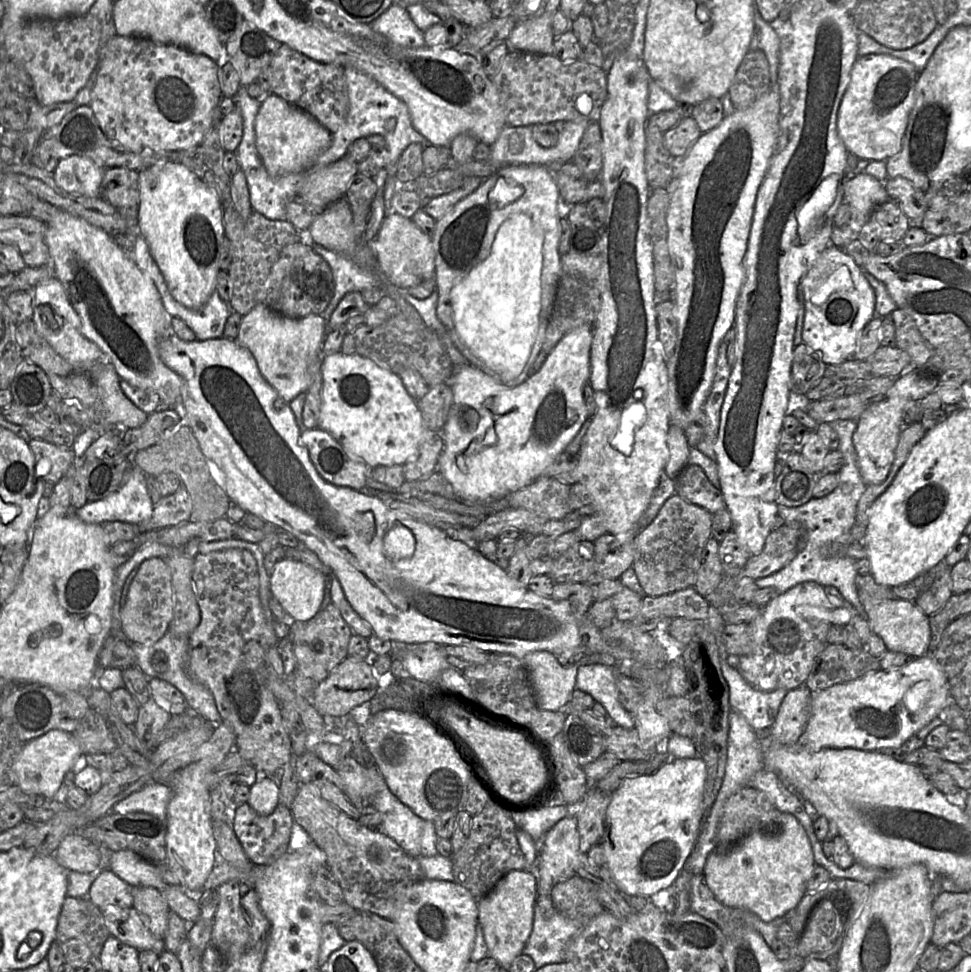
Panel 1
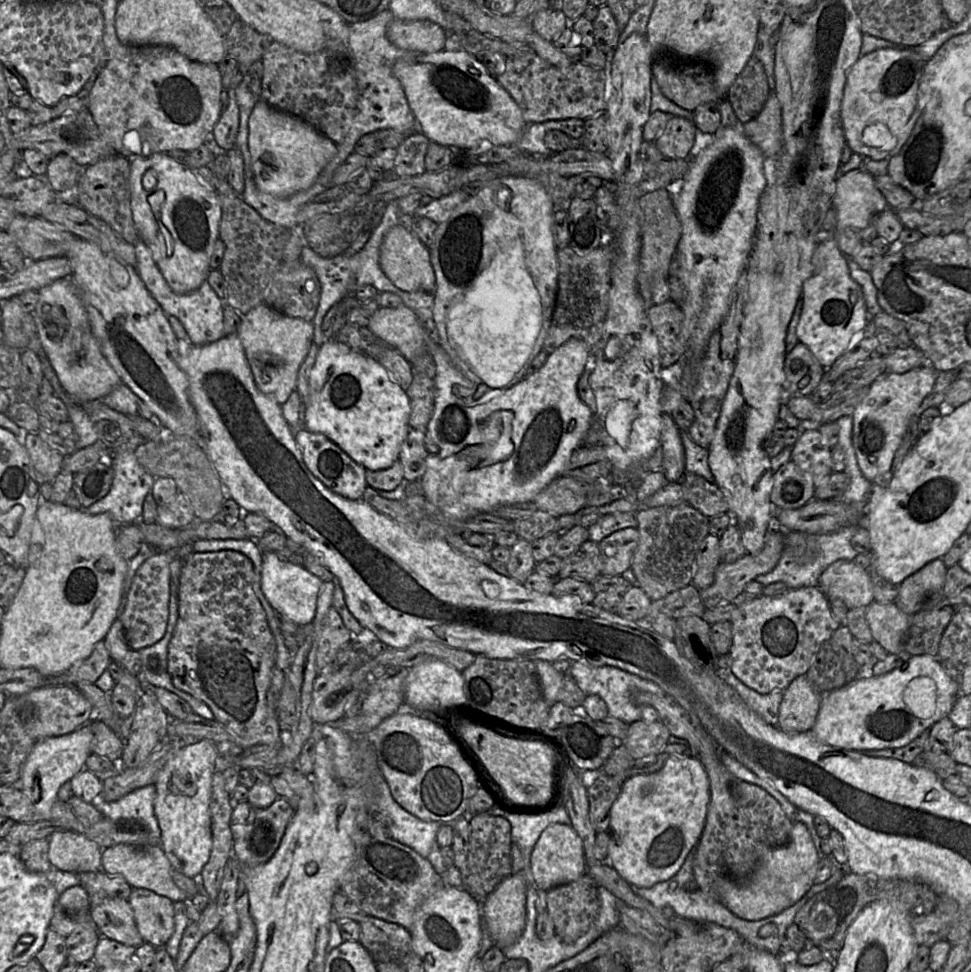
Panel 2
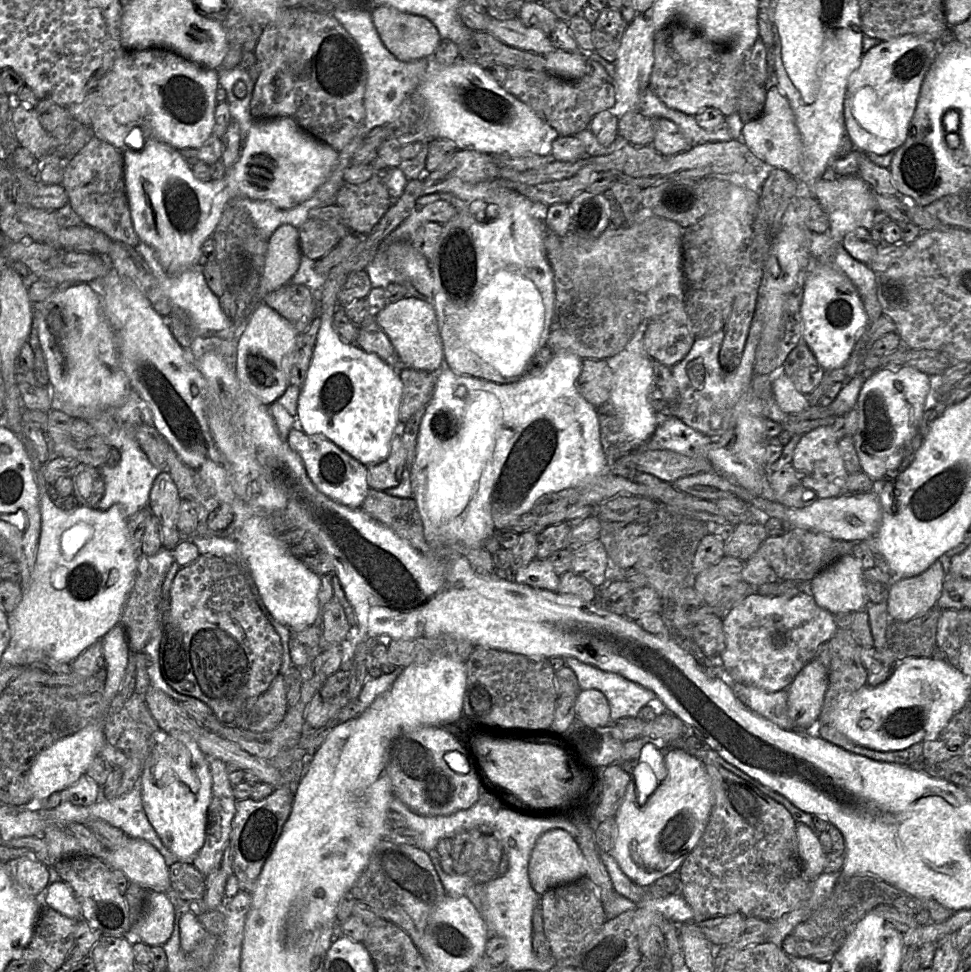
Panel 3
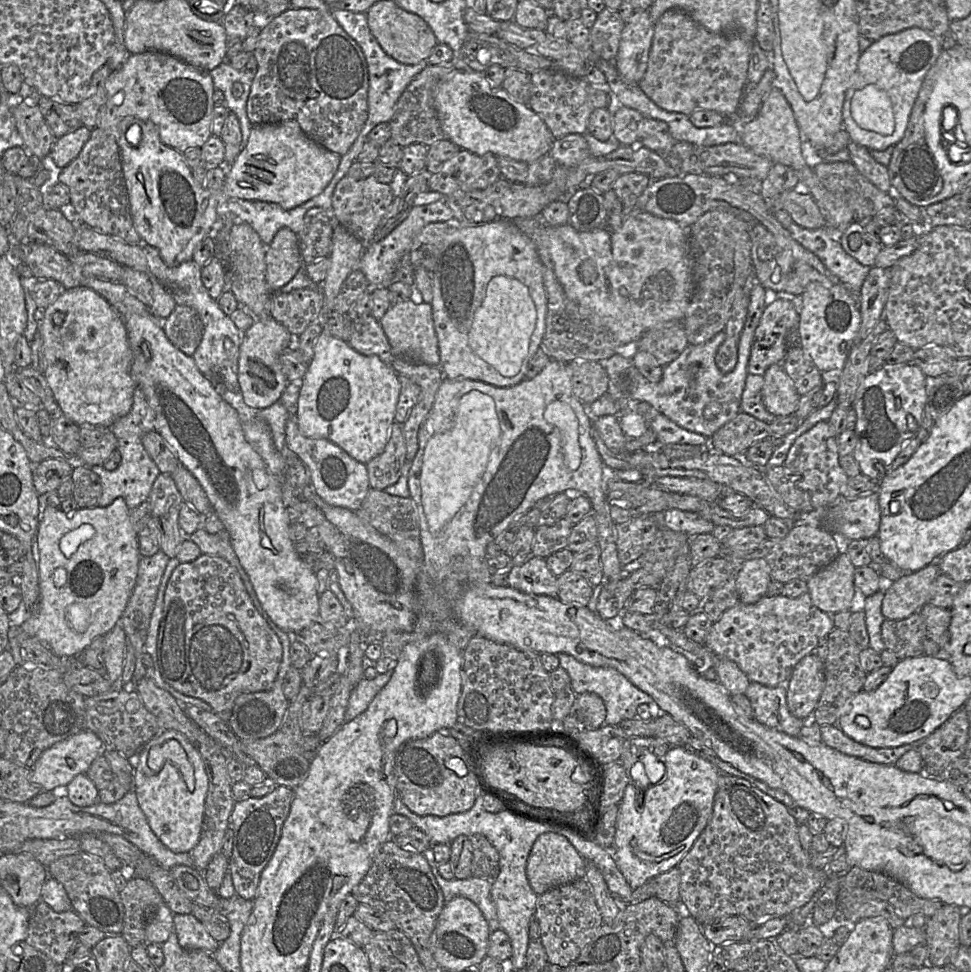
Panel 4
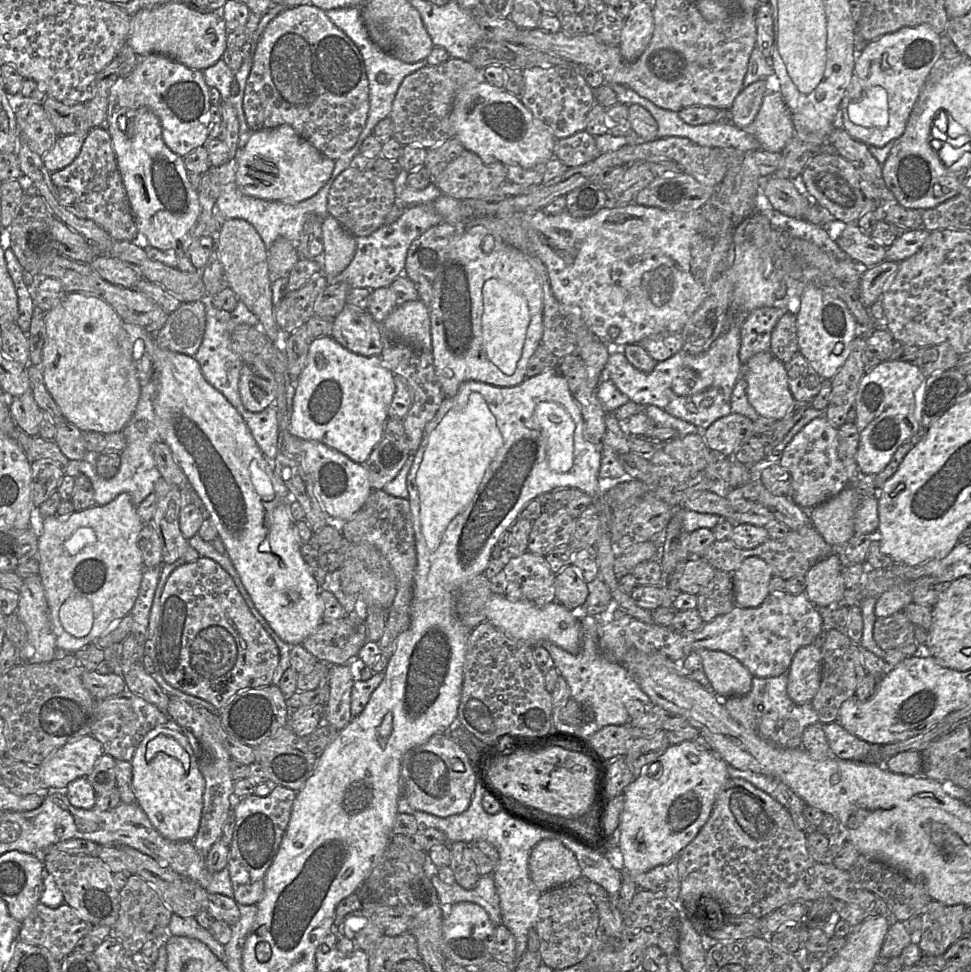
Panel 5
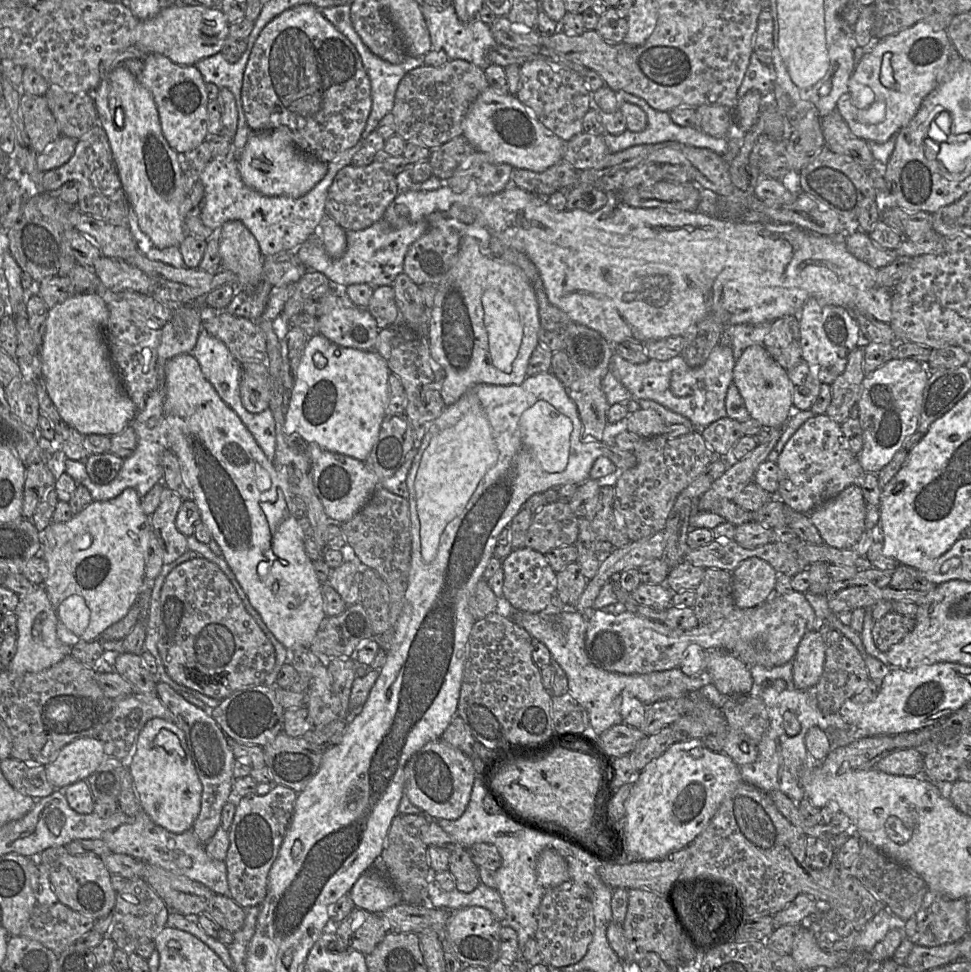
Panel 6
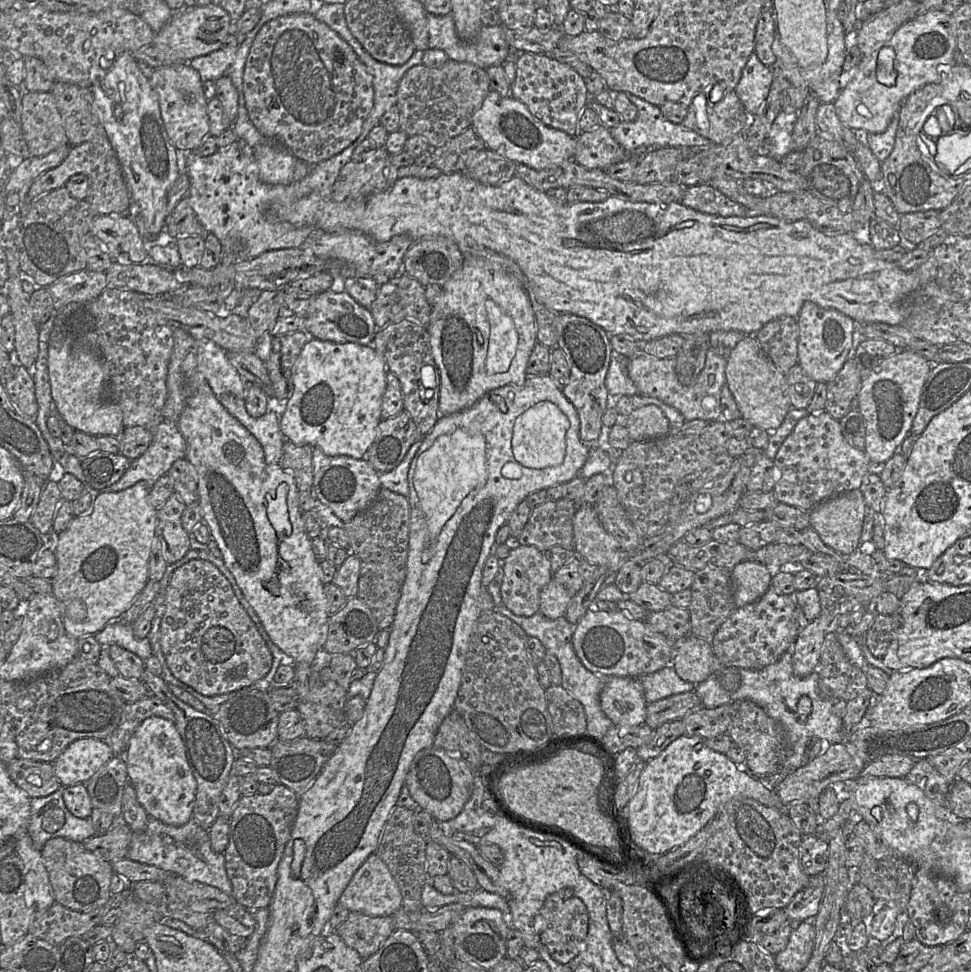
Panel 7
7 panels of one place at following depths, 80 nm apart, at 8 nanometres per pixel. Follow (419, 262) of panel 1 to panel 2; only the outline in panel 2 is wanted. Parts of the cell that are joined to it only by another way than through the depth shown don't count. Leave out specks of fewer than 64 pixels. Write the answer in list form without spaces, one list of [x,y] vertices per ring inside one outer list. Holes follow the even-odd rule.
[[[403,224],[389,229],[380,247],[380,266],[389,280],[400,290],[415,293],[435,293],[436,279],[431,264],[430,249]]]

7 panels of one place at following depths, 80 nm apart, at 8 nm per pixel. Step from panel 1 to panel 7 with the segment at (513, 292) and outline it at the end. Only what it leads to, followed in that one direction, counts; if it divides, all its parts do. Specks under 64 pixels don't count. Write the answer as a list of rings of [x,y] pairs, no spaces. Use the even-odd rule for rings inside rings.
[[[493,301],[486,302],[490,325],[486,371],[489,374],[507,372],[515,356],[518,345],[518,332],[513,319]]]

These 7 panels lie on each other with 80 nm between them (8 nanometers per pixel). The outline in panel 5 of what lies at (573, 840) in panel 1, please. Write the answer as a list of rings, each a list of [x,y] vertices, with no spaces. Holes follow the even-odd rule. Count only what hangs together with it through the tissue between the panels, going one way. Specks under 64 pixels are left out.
[[[543,839],[535,845],[529,858],[529,872],[541,893],[582,877],[575,854],[555,839]]]

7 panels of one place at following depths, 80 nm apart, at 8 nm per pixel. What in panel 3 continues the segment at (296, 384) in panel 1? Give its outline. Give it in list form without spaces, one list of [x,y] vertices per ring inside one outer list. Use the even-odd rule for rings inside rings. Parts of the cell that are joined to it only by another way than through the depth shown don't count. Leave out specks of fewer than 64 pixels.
[[[264,303],[256,305],[248,316],[247,326],[238,342],[236,375],[241,385],[268,407],[277,402],[290,385],[298,335],[288,320]]]

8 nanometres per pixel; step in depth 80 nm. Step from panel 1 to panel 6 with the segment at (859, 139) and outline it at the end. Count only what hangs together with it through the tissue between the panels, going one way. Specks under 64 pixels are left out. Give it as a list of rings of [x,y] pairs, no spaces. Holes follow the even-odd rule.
[[[919,21],[913,26],[905,28],[895,34],[876,40],[869,52],[865,53],[855,66],[848,81],[847,90],[841,95],[836,109],[848,125],[851,132],[857,137],[877,143],[884,143],[906,126],[917,112],[923,98],[936,86],[939,75],[949,61],[949,50],[952,42],[946,29],[934,28],[926,21]],[[884,53],[891,53],[891,65],[895,85],[885,87],[879,79],[882,57]]]

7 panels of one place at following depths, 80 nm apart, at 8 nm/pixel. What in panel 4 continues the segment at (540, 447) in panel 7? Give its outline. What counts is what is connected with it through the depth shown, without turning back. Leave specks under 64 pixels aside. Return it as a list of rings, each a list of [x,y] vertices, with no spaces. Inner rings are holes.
[[[563,401],[548,404],[543,413],[544,419],[559,429],[561,433],[562,452],[565,466],[576,470],[581,461],[579,445],[578,420],[570,405]]]

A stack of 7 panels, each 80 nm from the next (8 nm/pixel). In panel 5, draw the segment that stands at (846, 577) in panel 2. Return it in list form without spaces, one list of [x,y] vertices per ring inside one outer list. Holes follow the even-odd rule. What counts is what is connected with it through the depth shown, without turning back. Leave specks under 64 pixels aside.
[[[834,553],[807,572],[805,594],[816,607],[839,606],[846,589],[842,577],[843,563],[842,558]]]

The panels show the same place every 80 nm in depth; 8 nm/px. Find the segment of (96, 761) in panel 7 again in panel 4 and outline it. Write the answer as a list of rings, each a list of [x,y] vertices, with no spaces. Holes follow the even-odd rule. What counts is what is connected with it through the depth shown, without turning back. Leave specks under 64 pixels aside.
[[[83,729],[46,749],[30,768],[30,782],[51,792],[58,786],[66,786],[78,774],[86,774],[92,762],[103,753],[102,740],[92,731]]]

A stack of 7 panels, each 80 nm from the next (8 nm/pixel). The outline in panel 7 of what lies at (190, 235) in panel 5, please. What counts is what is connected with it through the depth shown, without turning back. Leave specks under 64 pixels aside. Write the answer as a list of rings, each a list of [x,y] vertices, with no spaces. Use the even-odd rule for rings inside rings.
[[[127,51],[118,55],[109,69],[93,64],[89,88],[98,119],[120,163],[131,202],[137,204],[148,232],[156,237],[165,230],[168,190],[181,174],[177,149],[164,127],[158,94]]]

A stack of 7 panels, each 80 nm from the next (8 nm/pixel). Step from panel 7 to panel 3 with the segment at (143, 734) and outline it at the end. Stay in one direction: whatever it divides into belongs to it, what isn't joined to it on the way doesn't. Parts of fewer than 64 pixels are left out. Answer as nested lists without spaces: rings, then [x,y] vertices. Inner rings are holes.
[[[162,734],[146,759],[140,776],[147,818],[165,847],[182,862],[192,863],[205,842],[212,796],[209,760],[195,741],[181,742]]]

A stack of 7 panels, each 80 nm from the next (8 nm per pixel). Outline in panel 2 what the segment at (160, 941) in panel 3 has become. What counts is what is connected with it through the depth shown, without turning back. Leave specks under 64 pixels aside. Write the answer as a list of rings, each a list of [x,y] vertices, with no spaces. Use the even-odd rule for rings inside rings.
[[[145,888],[133,889],[128,901],[144,942],[164,947],[175,929],[173,901]]]

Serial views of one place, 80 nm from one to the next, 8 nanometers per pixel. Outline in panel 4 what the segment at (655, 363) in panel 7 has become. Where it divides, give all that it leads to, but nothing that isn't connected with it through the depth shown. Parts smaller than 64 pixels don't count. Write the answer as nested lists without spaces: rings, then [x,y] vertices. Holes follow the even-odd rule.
[[[755,284],[750,293],[748,313],[738,345],[738,361],[729,373],[722,373],[715,362],[719,346],[725,340],[723,331],[712,339],[700,345],[688,345],[681,355],[673,362],[663,366],[662,378],[657,383],[651,383],[644,378],[633,366],[630,358],[615,353],[610,358],[599,361],[605,368],[613,386],[620,387],[622,377],[626,375],[630,380],[627,395],[632,401],[643,401],[650,404],[657,411],[670,418],[679,426],[711,437],[723,425],[741,413],[741,397],[747,378],[748,362],[751,347],[755,338],[755,330],[766,308],[766,289],[761,284]]]

